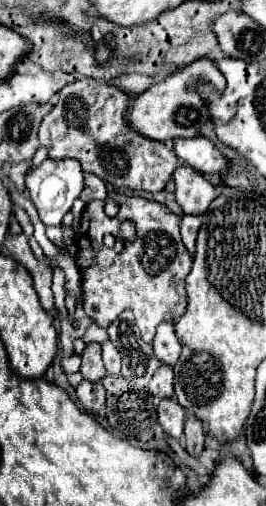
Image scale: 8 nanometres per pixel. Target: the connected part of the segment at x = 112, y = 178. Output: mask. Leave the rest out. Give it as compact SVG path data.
M78 79L68 83L58 93L58 103L42 119L38 141L48 149L50 159L72 157L82 163L82 169L94 173L114 187L128 187L138 191L162 191L170 181L178 157L162 141L152 141L134 131L126 121L130 97L104 81Z

